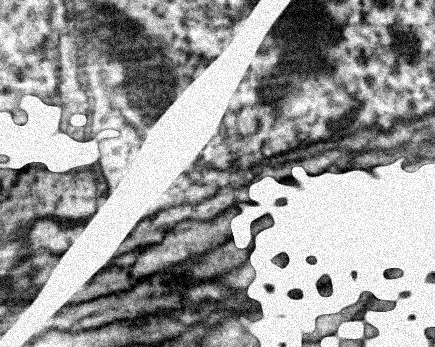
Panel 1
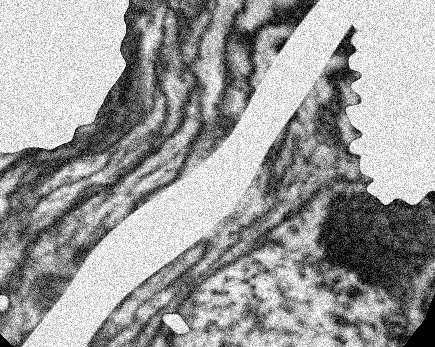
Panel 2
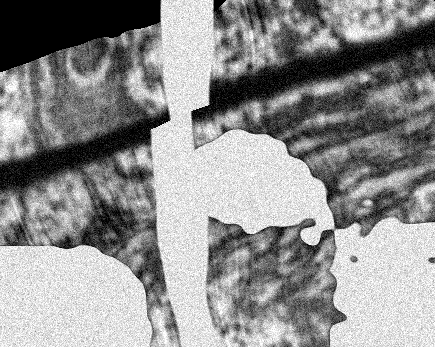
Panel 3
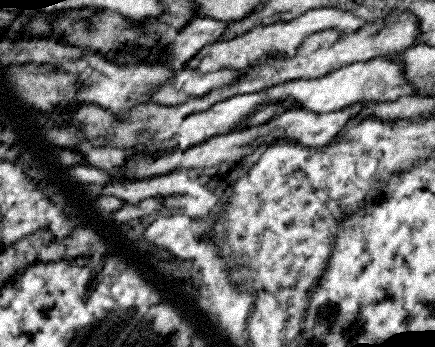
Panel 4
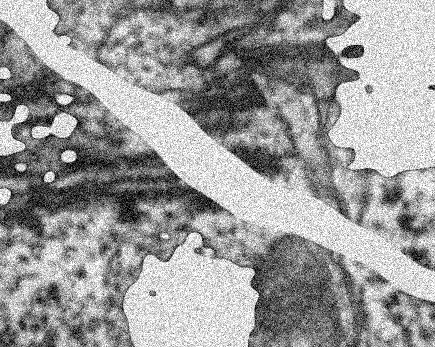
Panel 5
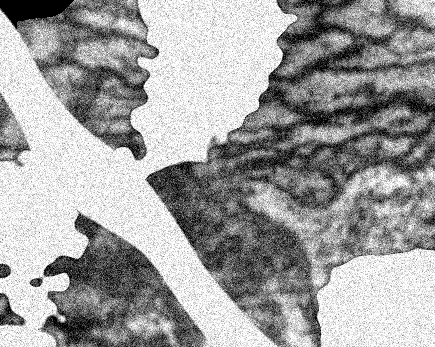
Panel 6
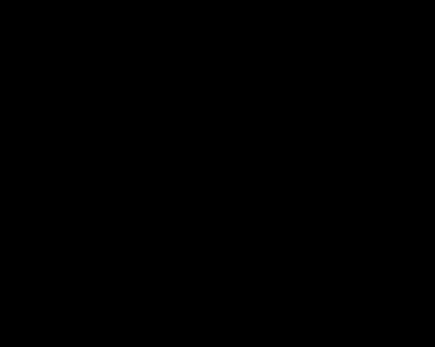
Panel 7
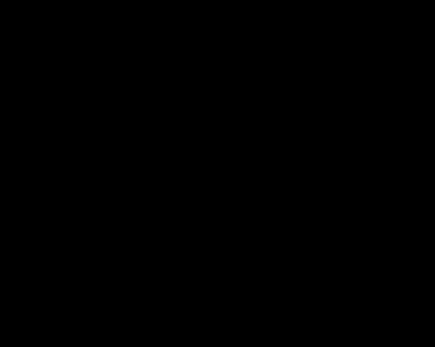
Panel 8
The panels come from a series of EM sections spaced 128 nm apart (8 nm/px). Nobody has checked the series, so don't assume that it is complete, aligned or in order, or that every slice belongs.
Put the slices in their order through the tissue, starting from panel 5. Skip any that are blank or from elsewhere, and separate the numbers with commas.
5, 3, 2, 1, 4, 6

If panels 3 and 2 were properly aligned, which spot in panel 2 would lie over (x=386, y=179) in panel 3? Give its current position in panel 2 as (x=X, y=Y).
(x=86, y=194)

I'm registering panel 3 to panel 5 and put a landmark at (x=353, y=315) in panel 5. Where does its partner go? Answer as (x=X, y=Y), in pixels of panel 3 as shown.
(x=42, y=132)

